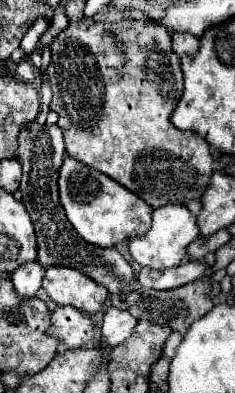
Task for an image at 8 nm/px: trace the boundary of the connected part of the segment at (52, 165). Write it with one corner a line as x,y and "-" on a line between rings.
34,121
20,131
20,149
18,149
18,161
22,165
20,191
24,195
22,203
26,205
36,231
38,263
44,267
50,267
50,265
74,267
84,275
88,275
90,279
94,279
98,285
106,287
114,307
118,309
126,307
136,319
164,321
170,325
170,329
176,329
184,335
186,329
192,325
192,321
200,319
214,307
210,299
210,289
212,289
210,281
198,279
194,283
188,283
184,287
170,289
170,291
146,289
138,283
130,263
116,251
116,247
96,247
86,243
68,223
58,199
58,171
60,171
62,159
64,159
64,139
62,139
62,129
58,125
40,127

